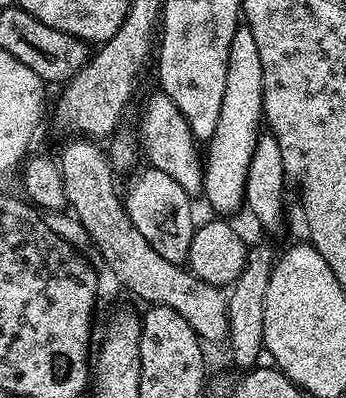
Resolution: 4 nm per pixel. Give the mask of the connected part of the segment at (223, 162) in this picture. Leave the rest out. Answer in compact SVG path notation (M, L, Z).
M240 25L233 36L233 44L229 44L229 60L225 72L225 90L221 96L221 116L217 116L217 128L213 128L213 136L206 139L205 165L203 168L202 197L216 210L216 215L231 216L244 205L245 184L249 172L249 160L253 160L253 148L261 133L263 116L263 73L261 72L261 56L257 53L257 40L253 40L253 32L246 26Z

